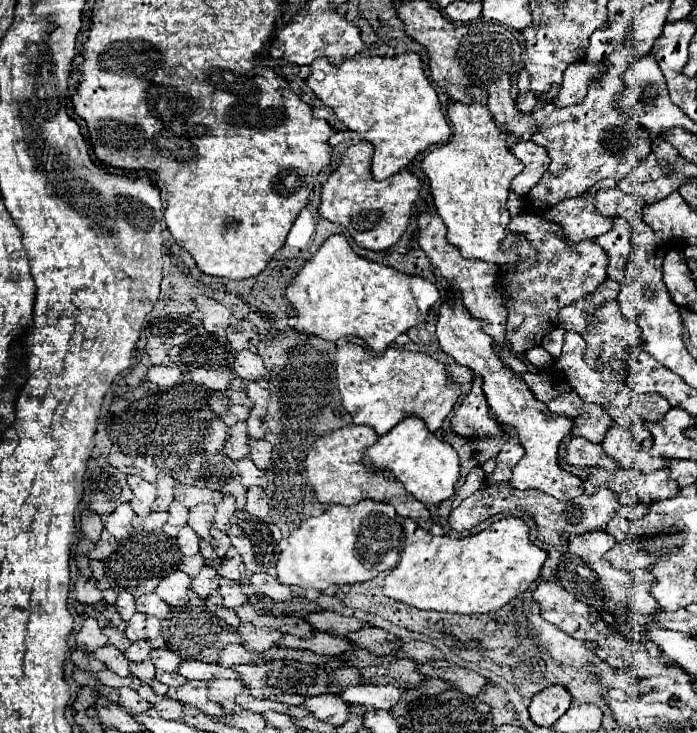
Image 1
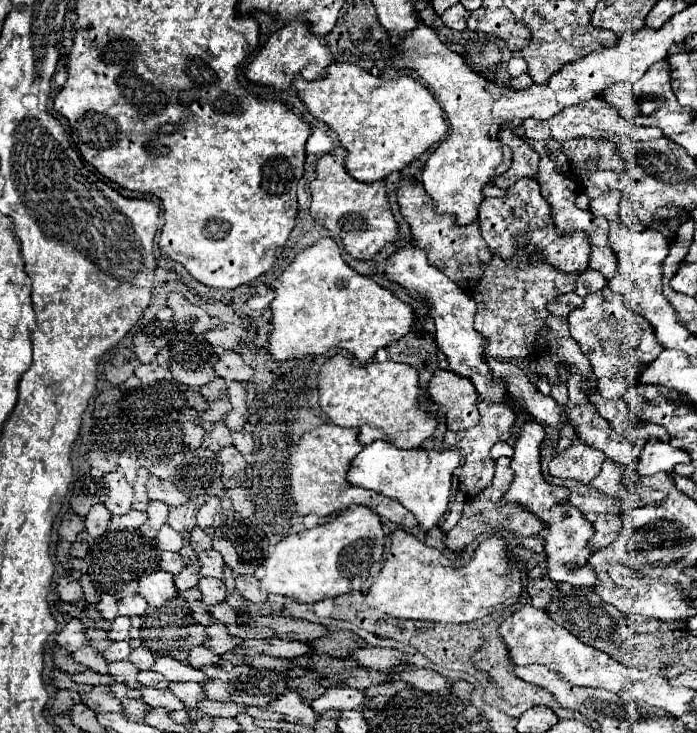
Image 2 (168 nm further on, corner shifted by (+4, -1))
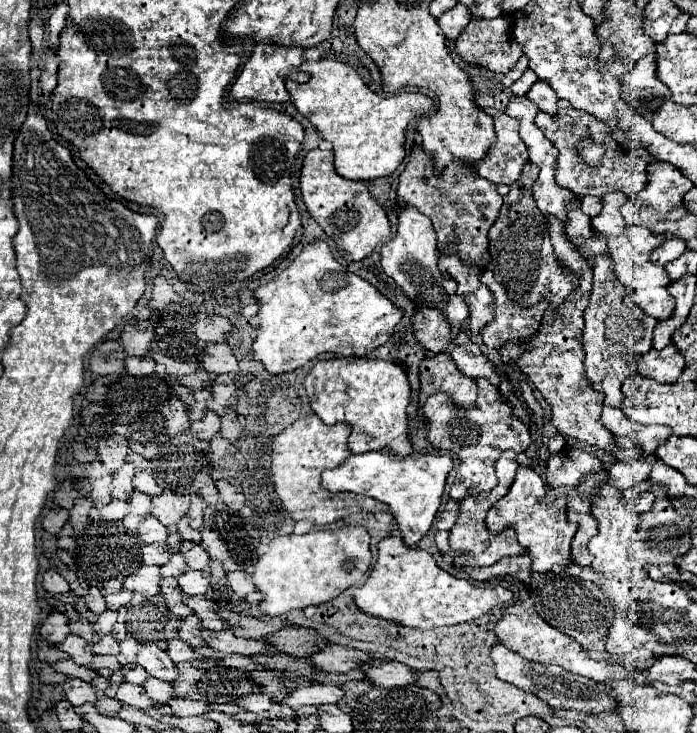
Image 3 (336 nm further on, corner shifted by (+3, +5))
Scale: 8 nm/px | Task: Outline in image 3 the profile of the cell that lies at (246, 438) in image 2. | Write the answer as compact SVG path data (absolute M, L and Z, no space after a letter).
M227 413L221 417L221 437L235 443L241 437L241 431L245 427L245 417L239 413Z

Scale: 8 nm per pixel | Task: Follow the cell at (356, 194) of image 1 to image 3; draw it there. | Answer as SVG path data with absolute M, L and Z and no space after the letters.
M313 149L305 155L301 169L301 193L309 215L323 227L323 231L337 243L347 261L359 261L373 253L383 241L391 239L391 227L383 207L371 197L367 183L339 177L333 165L333 151Z

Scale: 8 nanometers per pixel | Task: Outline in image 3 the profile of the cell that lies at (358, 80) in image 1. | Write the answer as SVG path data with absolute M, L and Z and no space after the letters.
M321 59L321 61L305 61L301 71L309 73L311 79L307 83L295 83L293 79L285 79L285 85L293 97L293 103L299 113L303 113L317 129L321 129L323 137L333 143L335 167L341 177L369 181L375 177L385 177L393 173L401 161L405 159L405 129L413 119L435 113L435 103L429 95L423 93L387 93L379 95L371 91L371 87L361 79L361 75L341 61Z

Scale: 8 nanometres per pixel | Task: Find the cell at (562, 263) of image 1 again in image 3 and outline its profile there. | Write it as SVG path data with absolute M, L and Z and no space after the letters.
M491 269L481 273L481 283L487 285L495 297L495 317L485 325L485 329L481 329L483 343L489 349L501 349L509 341L523 341L539 329L541 317L547 309L545 301L539 301L533 307L521 307L517 301L509 299L507 289L495 281Z

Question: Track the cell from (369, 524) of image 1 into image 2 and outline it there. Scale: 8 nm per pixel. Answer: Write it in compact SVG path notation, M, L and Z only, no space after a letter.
M354 505L330 523L282 539L264 561L260 585L272 595L284 595L298 603L316 603L356 591L370 575L376 575L384 561L384 531L380 517L368 507Z

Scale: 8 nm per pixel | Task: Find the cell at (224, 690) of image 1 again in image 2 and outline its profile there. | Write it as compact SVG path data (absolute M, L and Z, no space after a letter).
M170 683L168 689L170 689L172 695L176 695L184 703L184 707L190 713L196 711L196 703L204 699L202 685L200 683Z

